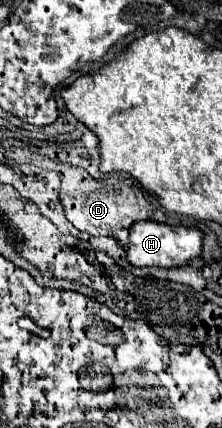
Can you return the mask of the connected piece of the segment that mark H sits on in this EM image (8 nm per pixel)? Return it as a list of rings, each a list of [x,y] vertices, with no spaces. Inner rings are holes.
[[[139,221],[129,229],[129,241],[125,245],[127,261],[135,267],[183,267],[189,259],[201,255],[203,233],[195,227],[171,227],[155,221]]]

